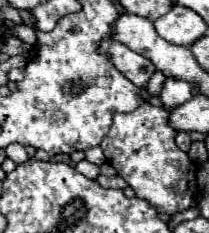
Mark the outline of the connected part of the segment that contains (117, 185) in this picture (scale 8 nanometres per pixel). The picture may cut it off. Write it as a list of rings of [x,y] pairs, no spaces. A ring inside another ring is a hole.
[[[100,175],[98,179],[96,179],[102,187],[106,187],[106,189],[126,189],[128,187],[128,183],[120,177],[120,175],[114,175],[114,177],[106,177],[106,175]]]

